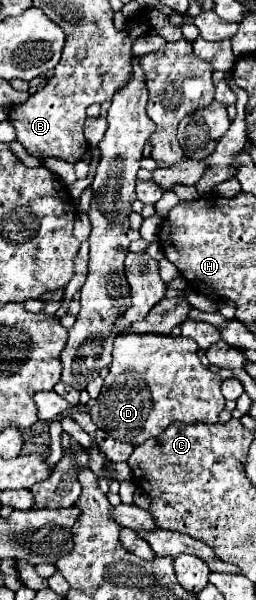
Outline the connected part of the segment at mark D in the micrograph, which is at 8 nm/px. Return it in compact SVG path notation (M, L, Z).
M119 333L113 343L113 363L109 375L103 381L103 389L89 415L97 427L107 431L117 441L129 441L141 445L147 439L161 435L173 421L217 423L219 413L225 409L225 397L221 395L221 375L205 367L197 355L199 345L187 337L171 337L157 333Z

